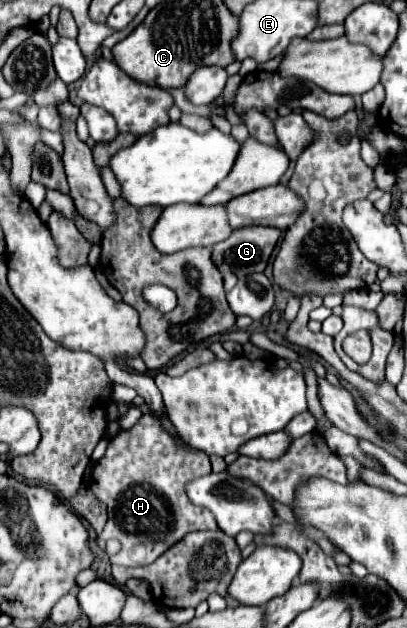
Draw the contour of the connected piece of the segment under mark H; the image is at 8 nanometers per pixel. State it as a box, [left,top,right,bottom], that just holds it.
[91,412,217,566]

